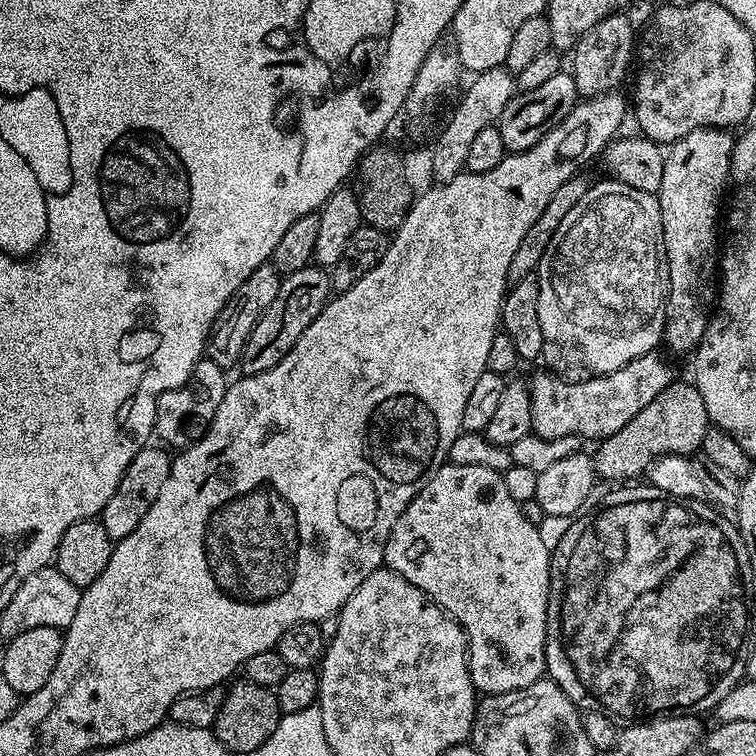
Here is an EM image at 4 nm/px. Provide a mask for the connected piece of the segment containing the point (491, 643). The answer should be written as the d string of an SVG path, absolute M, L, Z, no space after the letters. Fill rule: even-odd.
M449 462L425 480L420 493L408 503L406 510L402 510L402 514L392 523L388 541L384 544L384 564L391 571L406 578L406 582L418 586L418 590L425 592L436 605L460 623L460 629L468 639L468 669L470 669L470 678L474 682L477 693L491 694L522 690L526 686L538 682L545 675L546 618L548 617L548 587L552 581L552 562L549 545L544 545L544 540L540 537L540 530L537 525L530 522L530 518L526 518L521 504L514 502L514 498L510 498L501 473L487 469L486 466L454 465Z

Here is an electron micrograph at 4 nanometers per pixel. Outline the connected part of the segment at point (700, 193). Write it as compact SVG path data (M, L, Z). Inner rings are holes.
M699 128L690 134L686 134L681 140L677 140L675 144L667 149L664 157L664 169L662 170L662 186L658 193L660 202L660 213L662 214L662 230L664 231L664 247L663 255L666 257L666 303L664 306L664 338L663 343L668 344L668 348L672 352L688 352L695 353L696 347L700 344L700 339L706 334L708 322L714 312L714 305L718 300L718 236L716 240L716 228L718 232L718 221L722 216L722 204L720 208L720 199L725 199L726 185L729 183L730 162L732 161L732 146L734 136L731 131L722 128Z

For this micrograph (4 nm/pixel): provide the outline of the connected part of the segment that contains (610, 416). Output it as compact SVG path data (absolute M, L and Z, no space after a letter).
M659 351L647 352L609 376L589 380L564 380L551 370L534 373L532 380L527 381L532 432L546 440L572 435L593 442L618 434L630 418L642 414L642 410L674 382L671 366L660 355Z

